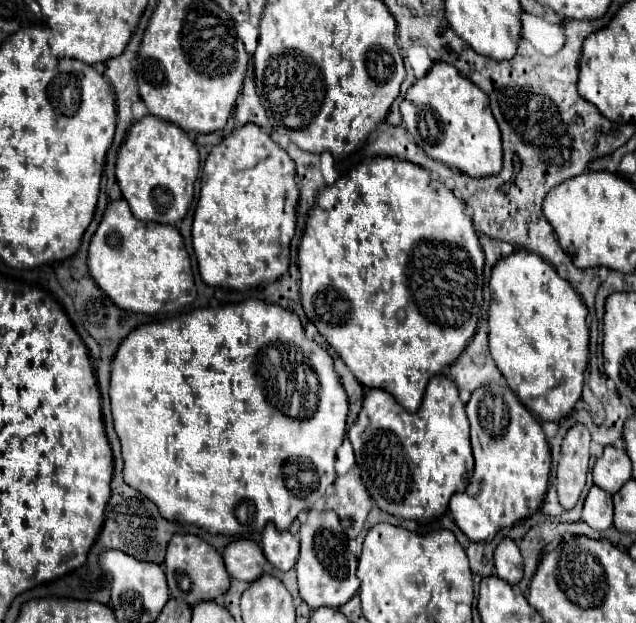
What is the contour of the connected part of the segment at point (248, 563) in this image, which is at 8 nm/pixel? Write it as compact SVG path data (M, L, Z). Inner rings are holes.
M233 540L225 552L223 560L231 578L241 582L255 582L265 570L265 556L263 550L253 540Z

